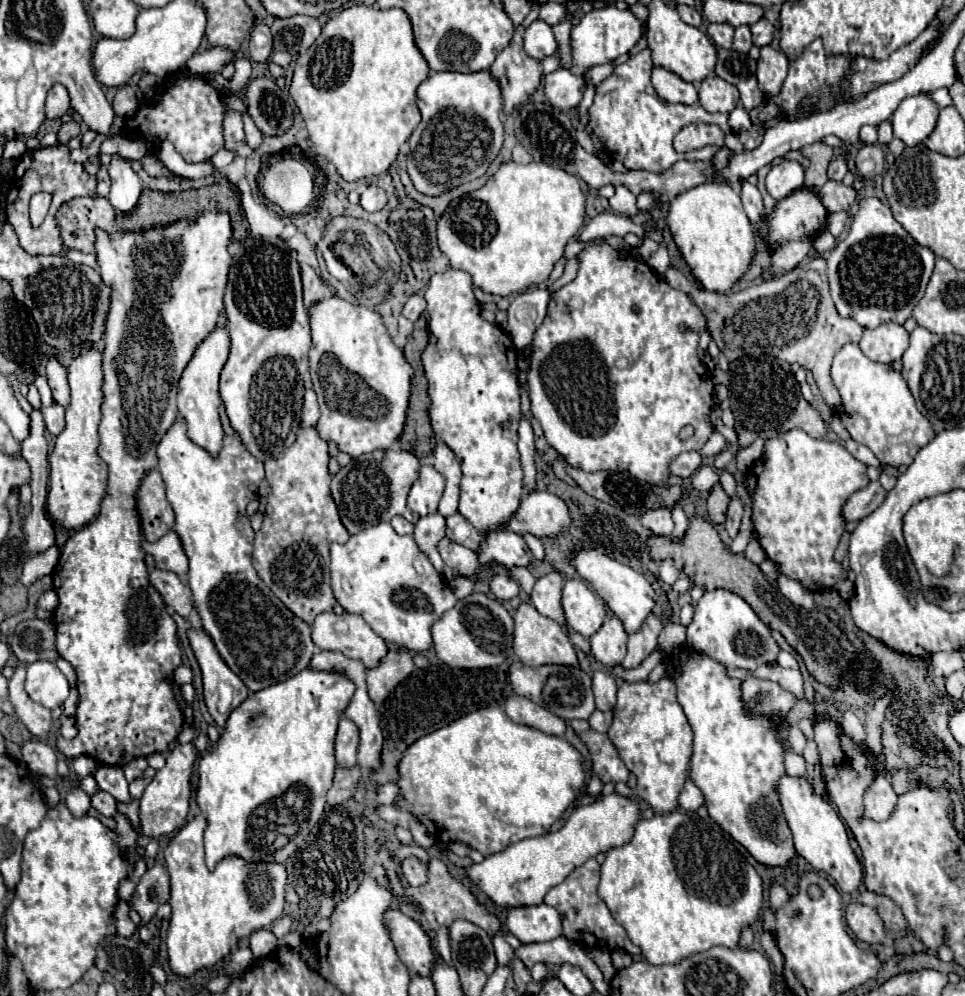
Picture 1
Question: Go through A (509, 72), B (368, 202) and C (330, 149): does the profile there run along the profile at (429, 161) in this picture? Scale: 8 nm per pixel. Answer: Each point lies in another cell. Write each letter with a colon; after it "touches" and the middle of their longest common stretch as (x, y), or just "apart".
A: touches (499, 89)
B: apart
C: touches (417, 107)

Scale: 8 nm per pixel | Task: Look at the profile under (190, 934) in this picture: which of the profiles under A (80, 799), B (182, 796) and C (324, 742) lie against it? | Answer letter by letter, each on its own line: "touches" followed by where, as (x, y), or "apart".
A: apart
B: touches (178, 829)
C: touches (227, 854)

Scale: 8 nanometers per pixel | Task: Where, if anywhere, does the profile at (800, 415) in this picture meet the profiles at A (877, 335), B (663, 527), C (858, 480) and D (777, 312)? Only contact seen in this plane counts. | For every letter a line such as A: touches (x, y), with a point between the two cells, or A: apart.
A: apart
B: apart
C: touches (799, 429)
D: touches (763, 354)

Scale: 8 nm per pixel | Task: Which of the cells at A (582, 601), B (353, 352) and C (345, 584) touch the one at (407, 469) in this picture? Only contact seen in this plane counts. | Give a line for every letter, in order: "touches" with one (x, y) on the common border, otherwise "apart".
A: apart
B: touches (373, 451)
C: touches (369, 527)

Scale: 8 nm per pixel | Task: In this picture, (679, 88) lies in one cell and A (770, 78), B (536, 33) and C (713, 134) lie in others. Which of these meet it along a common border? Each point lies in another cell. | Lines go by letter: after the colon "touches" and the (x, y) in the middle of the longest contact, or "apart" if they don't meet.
A: apart
B: apart
C: apart

